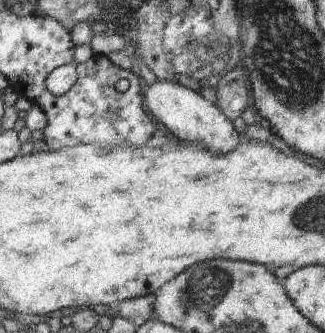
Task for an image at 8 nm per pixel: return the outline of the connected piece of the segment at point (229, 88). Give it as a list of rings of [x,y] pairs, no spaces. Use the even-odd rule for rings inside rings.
[[[239,69],[226,73],[217,83],[217,105],[228,119],[235,120],[246,110],[250,81]]]

